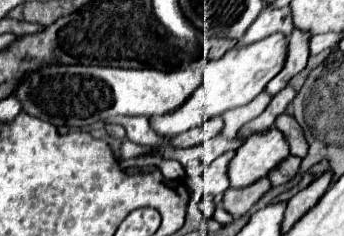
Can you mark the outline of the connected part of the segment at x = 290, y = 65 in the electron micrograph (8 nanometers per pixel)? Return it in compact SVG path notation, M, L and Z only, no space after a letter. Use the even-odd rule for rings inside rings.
M294 29L294 35L288 41L288 57L284 63L284 69L266 85L266 93L268 95L276 95L278 91L282 91L288 81L300 73L306 67L306 59L308 59L308 35Z

